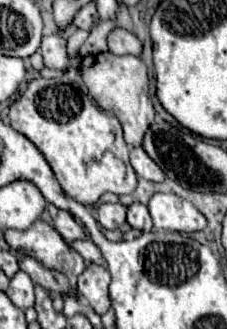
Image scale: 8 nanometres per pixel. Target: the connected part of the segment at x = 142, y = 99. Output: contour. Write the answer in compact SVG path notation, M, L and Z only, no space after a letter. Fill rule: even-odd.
M107 51L85 57L79 65L79 71L95 103L101 109L113 111L115 117L121 121L125 143L131 147L139 147L143 143L143 135L147 133L147 129L153 125L155 119L155 111L149 101L149 77L145 63L139 57L113 55L111 51Z

